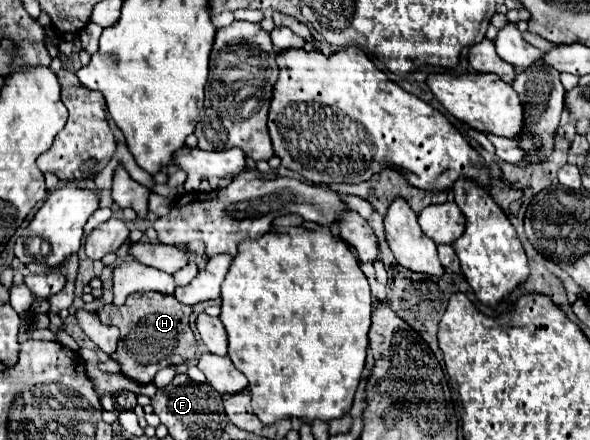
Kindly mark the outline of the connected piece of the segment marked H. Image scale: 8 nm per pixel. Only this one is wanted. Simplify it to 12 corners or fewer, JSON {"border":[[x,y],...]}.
{"border":[[161,292],[105,304],[127,378],[149,384],[195,358],[191,306]]}

